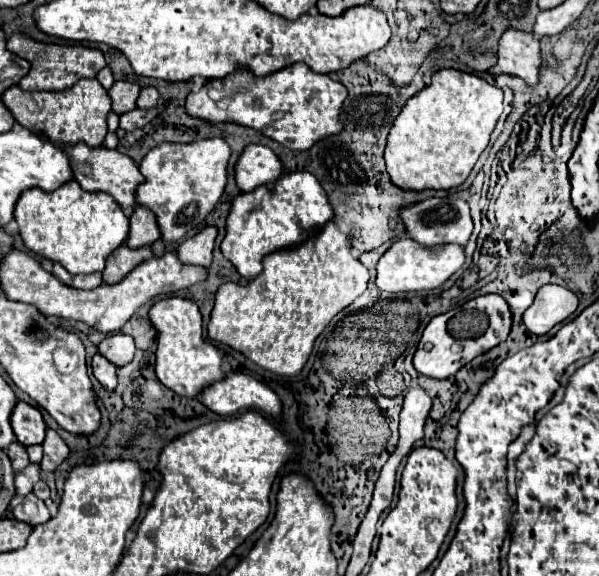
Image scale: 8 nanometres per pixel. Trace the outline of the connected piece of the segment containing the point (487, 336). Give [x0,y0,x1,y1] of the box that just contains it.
[413,295,511,379]

